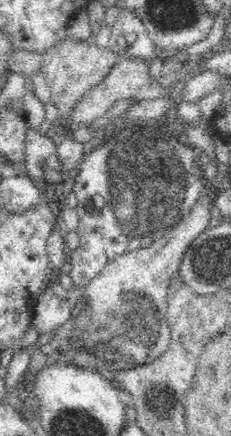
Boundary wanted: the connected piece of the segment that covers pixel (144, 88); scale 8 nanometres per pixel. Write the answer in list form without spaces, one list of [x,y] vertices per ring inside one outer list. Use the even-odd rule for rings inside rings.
[[[120,57],[116,66],[110,70],[106,78],[99,82],[92,90],[89,90],[74,105],[74,110],[69,117],[81,125],[92,124],[96,119],[103,117],[112,107],[116,100],[124,98],[135,98],[136,102],[146,99],[160,98],[166,96],[164,85],[150,75],[149,64],[137,58]]]

